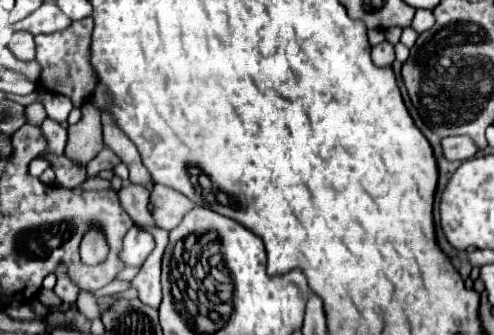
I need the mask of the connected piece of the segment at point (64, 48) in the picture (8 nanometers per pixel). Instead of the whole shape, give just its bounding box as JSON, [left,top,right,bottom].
[34,18,94,108]

